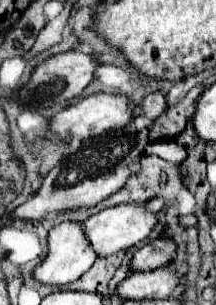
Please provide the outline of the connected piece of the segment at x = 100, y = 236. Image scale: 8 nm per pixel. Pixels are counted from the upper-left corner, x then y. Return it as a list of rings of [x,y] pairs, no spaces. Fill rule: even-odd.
[[[124,203],[124,205],[104,209],[92,217],[88,217],[84,223],[84,233],[86,233],[88,243],[94,249],[96,257],[108,257],[108,255],[114,255],[118,251],[124,251],[124,249],[138,245],[142,239],[146,239],[150,235],[154,225],[156,225],[156,215],[148,213],[144,209],[144,205]]]

